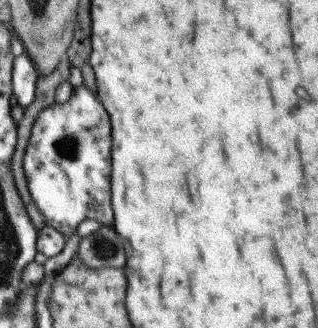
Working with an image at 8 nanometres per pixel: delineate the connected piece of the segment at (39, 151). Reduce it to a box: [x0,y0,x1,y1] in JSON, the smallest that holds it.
[22,84,111,237]

